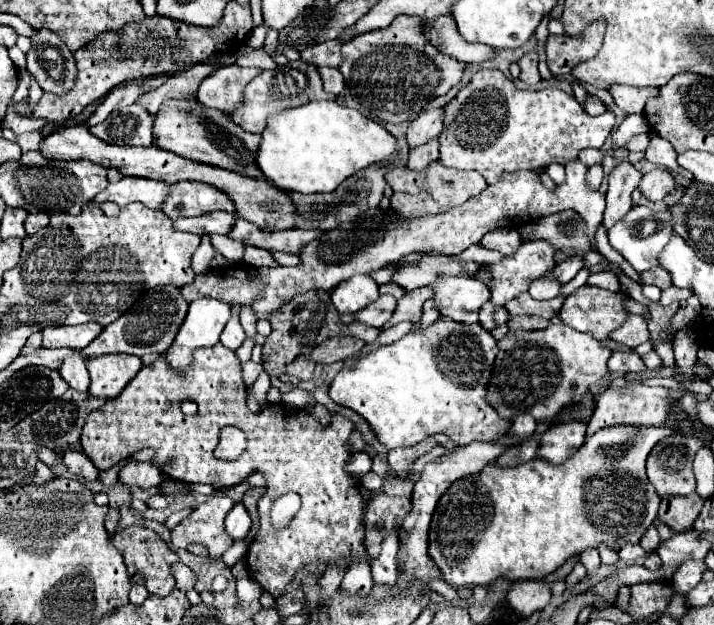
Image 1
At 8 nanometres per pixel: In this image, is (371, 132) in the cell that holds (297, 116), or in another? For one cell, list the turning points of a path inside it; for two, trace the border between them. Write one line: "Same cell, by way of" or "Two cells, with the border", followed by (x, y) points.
Same cell, by way of (334, 127)

